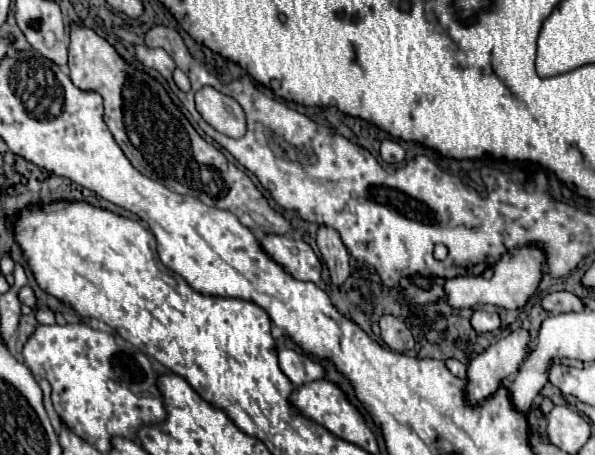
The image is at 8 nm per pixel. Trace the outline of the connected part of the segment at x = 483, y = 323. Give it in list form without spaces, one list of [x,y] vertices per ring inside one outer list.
[[[476,309],[470,317],[470,323],[476,333],[490,333],[500,329],[500,315],[490,309]]]

